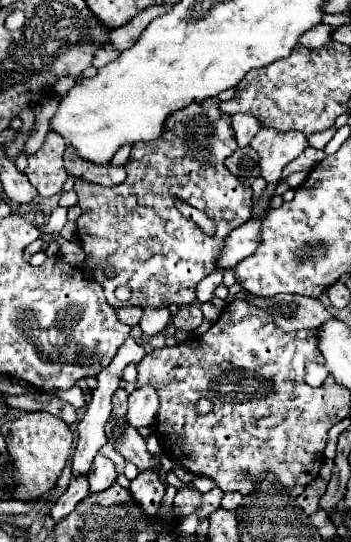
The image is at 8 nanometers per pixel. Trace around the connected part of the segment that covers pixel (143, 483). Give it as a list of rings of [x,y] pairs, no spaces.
[[[140,471],[138,477],[130,483],[130,491],[146,515],[156,515],[166,487],[160,479],[160,471]]]

